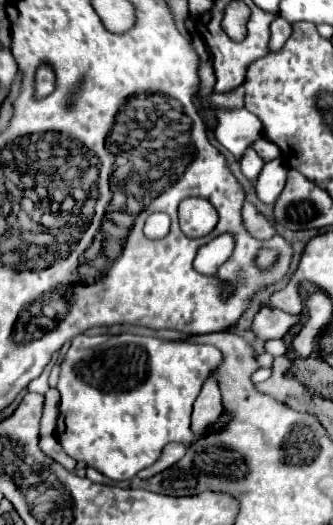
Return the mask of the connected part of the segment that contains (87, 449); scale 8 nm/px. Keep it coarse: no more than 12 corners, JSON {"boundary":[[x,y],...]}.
{"boundary":[[77,336],[57,438],[131,480],[189,446],[219,348]]}

